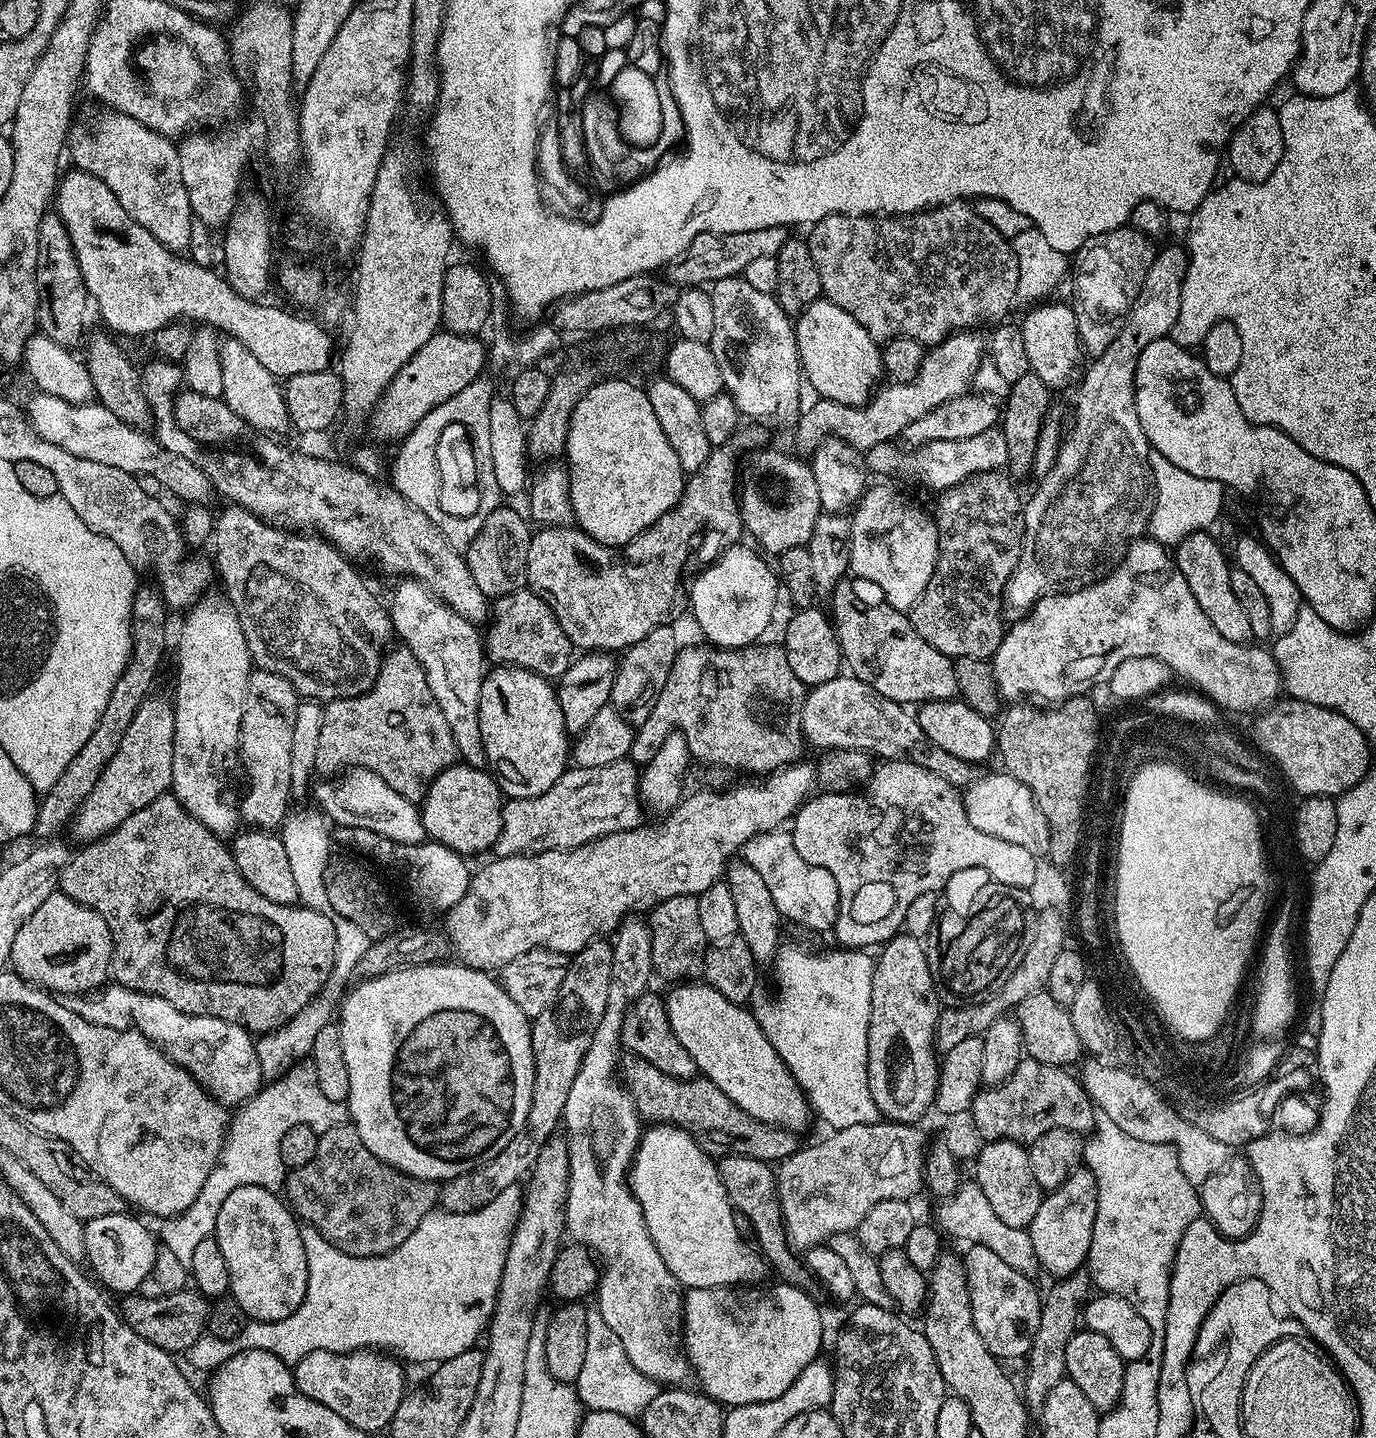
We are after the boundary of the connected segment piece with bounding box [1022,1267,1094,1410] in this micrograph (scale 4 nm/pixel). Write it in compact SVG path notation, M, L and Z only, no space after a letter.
M1083 1267L1068 1276L1057 1279L1048 1292L1045 1291L1040 1310L1039 1326L1032 1340L1032 1348L1026 1357L1026 1380L1022 1383L1022 1395L1029 1409L1040 1410L1054 1386L1065 1379L1066 1347L1077 1332L1083 1307L1094 1290L1092 1275Z

